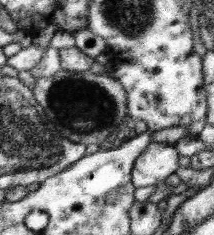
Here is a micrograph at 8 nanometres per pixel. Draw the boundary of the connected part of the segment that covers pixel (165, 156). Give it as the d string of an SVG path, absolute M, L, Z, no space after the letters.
M153 143L137 158L131 173L131 186L157 186L179 169L179 153L173 144Z

